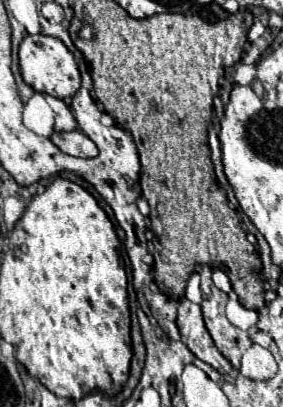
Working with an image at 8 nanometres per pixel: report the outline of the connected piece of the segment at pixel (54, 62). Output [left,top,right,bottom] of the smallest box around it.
[19,35,81,99]

